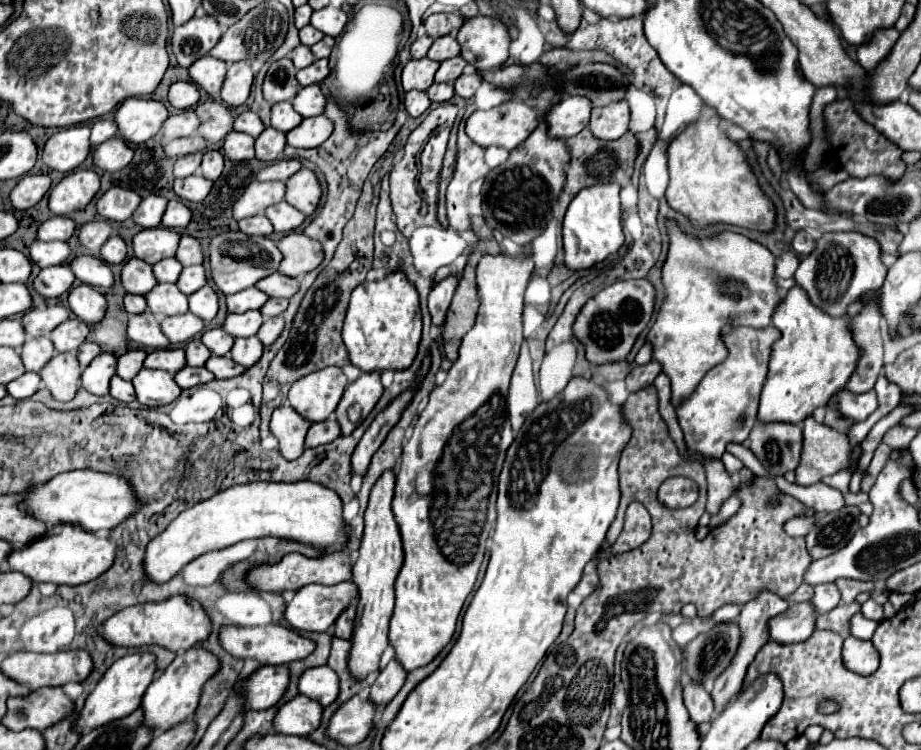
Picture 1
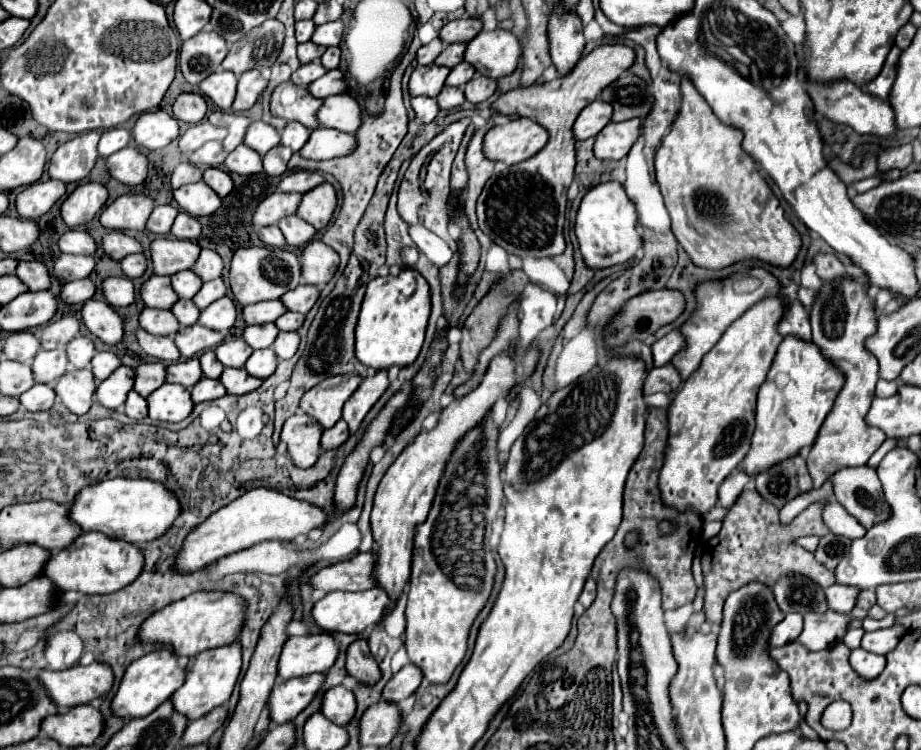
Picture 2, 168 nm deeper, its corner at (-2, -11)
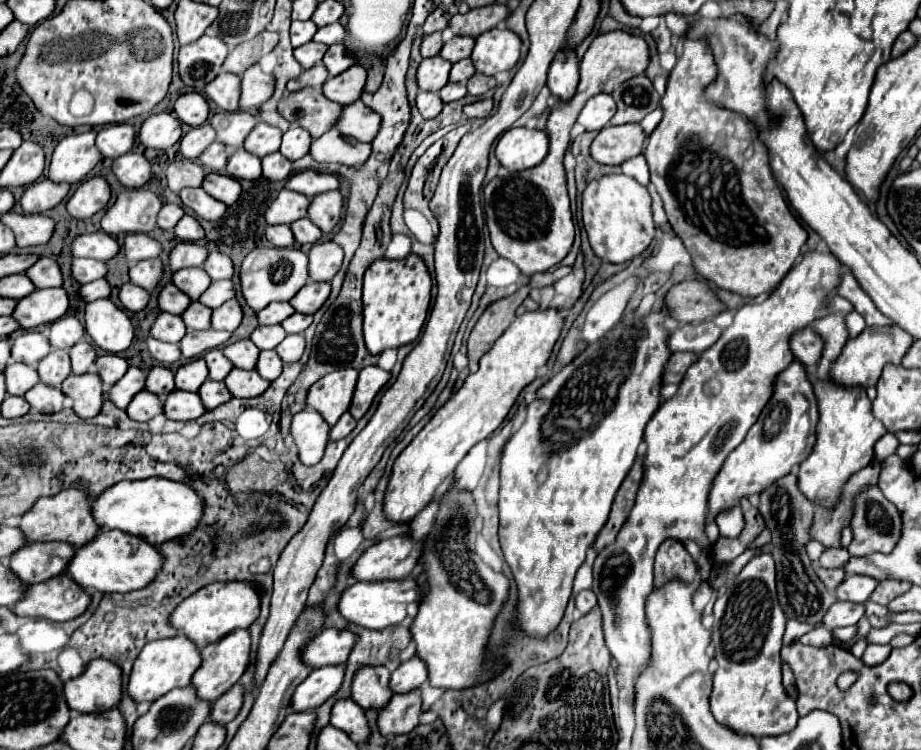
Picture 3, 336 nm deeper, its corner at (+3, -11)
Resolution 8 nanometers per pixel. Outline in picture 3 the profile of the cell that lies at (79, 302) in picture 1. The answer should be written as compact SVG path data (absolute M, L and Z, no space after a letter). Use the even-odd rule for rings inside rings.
M94 300L86 304L86 332L104 352L118 354L126 350L134 338L130 318L110 300Z

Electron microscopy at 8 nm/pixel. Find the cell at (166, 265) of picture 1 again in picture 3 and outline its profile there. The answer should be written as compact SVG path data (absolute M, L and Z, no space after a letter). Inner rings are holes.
M184 268L184 270L178 270L172 276L172 282L174 282L174 286L178 290L182 290L190 298L198 300L200 294L210 286L212 280L210 280L210 276L202 268Z

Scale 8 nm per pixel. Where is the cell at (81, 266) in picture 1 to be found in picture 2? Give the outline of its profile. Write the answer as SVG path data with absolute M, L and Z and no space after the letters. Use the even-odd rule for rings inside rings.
M117 276L117 278L107 278L103 282L103 294L111 306L129 306L135 302L135 286L129 278Z

